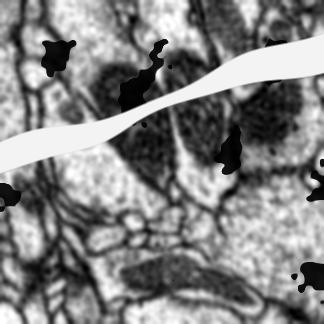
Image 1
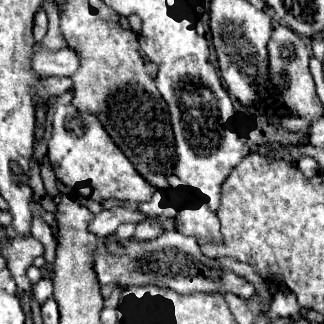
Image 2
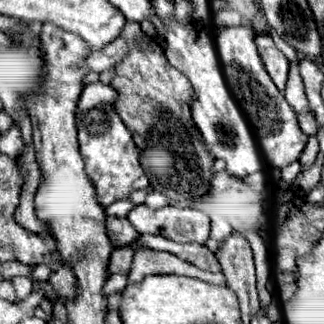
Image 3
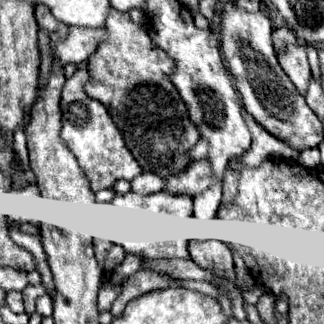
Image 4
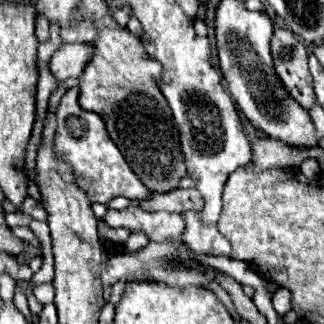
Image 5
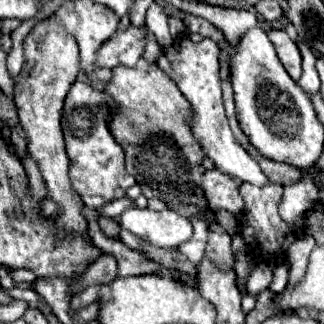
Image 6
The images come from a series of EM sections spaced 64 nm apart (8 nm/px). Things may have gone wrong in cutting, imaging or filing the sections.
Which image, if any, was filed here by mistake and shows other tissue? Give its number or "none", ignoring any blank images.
none

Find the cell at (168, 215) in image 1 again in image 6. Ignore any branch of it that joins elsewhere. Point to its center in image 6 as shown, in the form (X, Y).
(221, 193)

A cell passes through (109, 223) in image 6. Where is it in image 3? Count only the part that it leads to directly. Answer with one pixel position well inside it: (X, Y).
(123, 234)

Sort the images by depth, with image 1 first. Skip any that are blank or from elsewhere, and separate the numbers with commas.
1, 2, 5, 4, 3, 6

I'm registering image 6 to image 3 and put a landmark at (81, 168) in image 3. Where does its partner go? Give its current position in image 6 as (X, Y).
(69, 170)

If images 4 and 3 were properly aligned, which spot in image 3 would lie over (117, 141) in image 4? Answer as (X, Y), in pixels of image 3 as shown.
(132, 154)

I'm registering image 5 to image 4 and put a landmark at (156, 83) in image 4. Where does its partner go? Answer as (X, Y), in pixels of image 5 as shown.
(154, 104)

